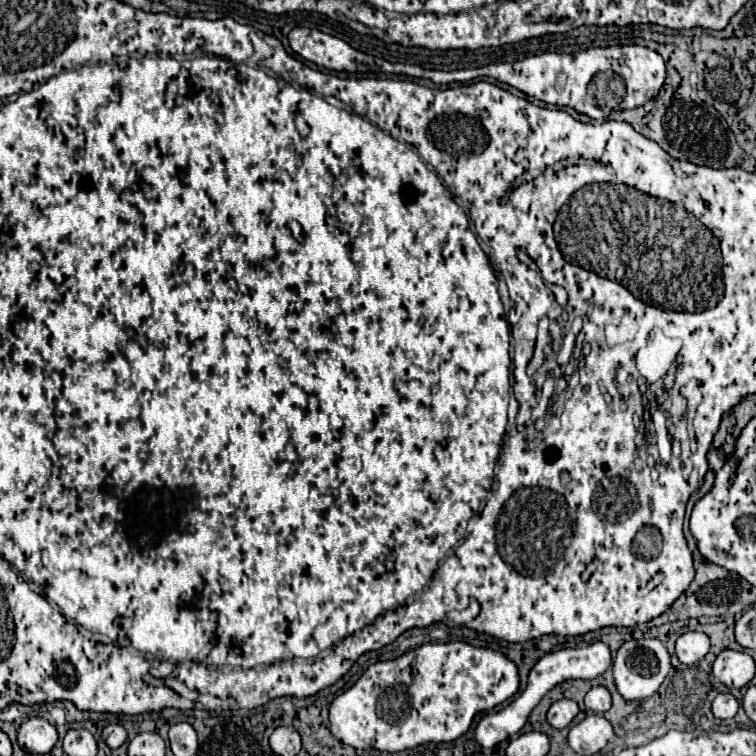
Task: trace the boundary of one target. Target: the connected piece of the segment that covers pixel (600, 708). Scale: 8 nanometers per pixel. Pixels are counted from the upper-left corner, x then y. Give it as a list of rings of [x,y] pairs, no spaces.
[[[596,686],[596,688],[590,688],[586,698],[584,698],[584,704],[588,710],[596,712],[596,714],[604,714],[610,706],[612,706],[612,700],[610,700],[610,692],[604,688],[604,686]]]

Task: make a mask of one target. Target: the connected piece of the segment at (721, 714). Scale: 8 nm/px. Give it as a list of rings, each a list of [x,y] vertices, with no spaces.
[[[730,692],[718,694],[718,696],[714,698],[714,702],[712,702],[712,714],[714,714],[716,718],[720,718],[720,720],[730,720],[730,718],[734,718],[736,710],[738,710],[738,702],[736,702],[736,698],[734,698]]]

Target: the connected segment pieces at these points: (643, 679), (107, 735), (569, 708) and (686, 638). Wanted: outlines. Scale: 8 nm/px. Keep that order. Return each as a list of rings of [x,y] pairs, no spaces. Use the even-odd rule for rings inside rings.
[[[656,638],[628,640],[616,652],[612,672],[614,672],[616,688],[624,700],[644,700],[660,688],[666,674],[670,672],[670,654],[668,654],[666,646]]]
[[[108,724],[102,732],[102,740],[110,746],[110,748],[120,748],[126,742],[126,730],[120,724]]]
[[[558,700],[550,706],[550,710],[546,712],[546,720],[552,728],[556,730],[562,730],[566,728],[574,716],[578,714],[578,704],[576,702],[568,702],[568,700]]]
[[[686,632],[676,640],[676,656],[682,664],[696,664],[710,650],[710,640],[702,632]]]

